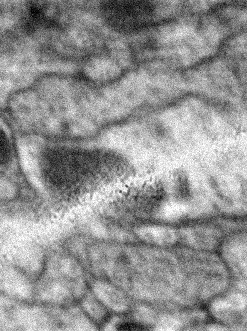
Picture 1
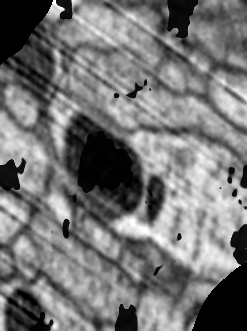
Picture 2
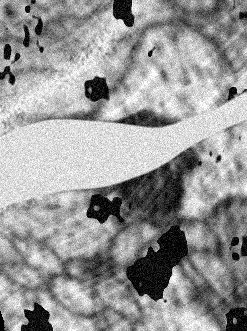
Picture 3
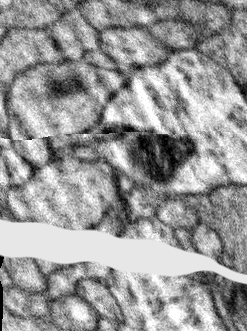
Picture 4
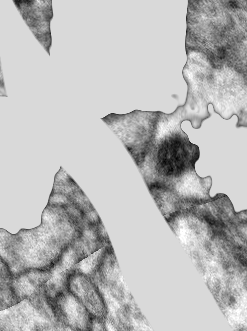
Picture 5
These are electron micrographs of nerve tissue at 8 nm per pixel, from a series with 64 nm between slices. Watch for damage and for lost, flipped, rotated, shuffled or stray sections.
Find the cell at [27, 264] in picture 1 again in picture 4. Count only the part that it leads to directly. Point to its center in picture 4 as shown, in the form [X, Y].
[24, 273]

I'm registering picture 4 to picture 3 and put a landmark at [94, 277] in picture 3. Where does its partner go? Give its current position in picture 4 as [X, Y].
[82, 286]

